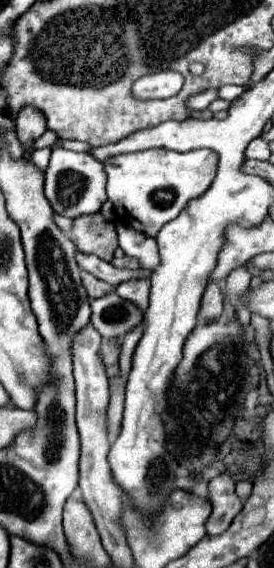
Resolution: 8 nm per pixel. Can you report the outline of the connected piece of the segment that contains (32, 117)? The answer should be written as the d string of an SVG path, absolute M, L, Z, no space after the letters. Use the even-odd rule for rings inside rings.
M24 107L16 117L16 135L24 147L24 159L30 159L34 141L46 131L46 119L38 109Z

